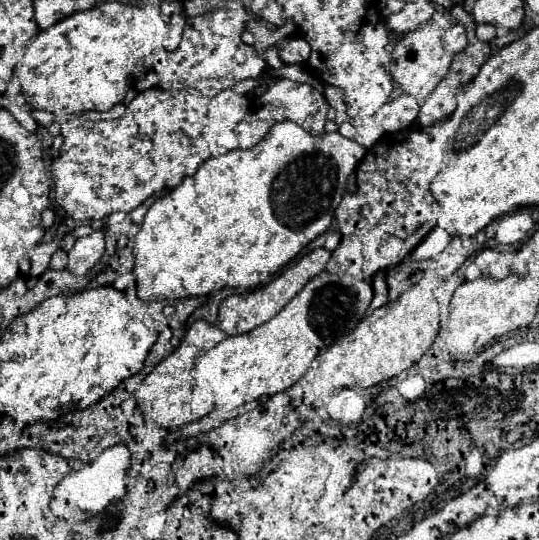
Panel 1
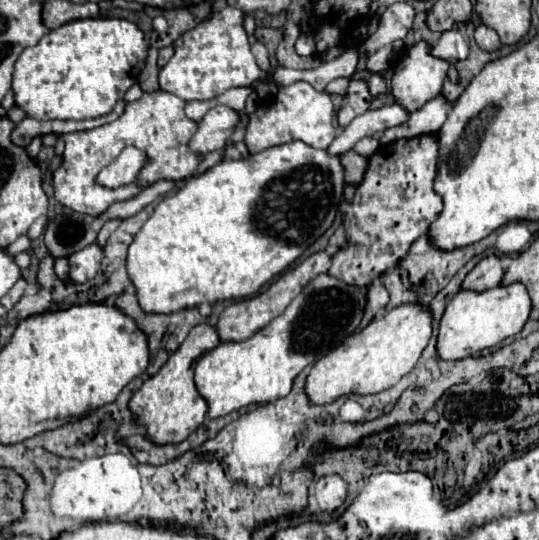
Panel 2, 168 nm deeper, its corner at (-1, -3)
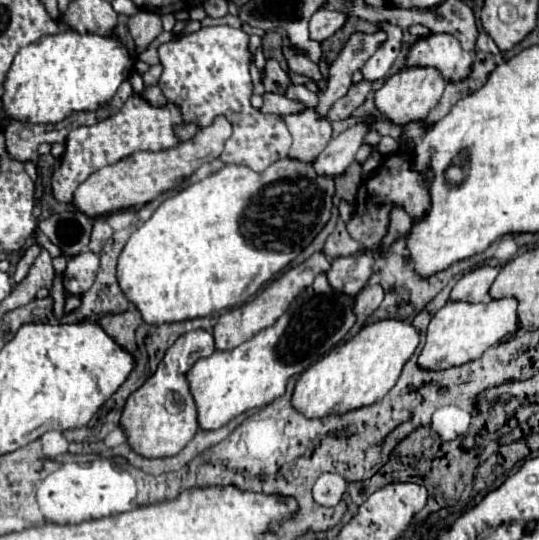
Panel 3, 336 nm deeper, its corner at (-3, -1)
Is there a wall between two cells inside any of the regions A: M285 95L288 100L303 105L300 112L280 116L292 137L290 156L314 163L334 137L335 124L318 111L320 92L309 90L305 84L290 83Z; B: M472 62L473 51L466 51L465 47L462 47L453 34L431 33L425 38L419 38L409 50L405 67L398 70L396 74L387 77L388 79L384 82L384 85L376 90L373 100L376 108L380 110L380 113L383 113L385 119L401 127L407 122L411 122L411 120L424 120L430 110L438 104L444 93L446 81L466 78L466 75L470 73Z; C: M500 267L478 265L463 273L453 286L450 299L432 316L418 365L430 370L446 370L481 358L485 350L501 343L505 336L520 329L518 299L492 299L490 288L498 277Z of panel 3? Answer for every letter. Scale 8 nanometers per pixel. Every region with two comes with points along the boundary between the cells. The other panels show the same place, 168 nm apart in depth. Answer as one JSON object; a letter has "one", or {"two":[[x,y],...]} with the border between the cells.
{"A":"one","B":{"two":[[405,66],[433,66],[446,80]]},"C":{"two":[[493,299],[487,302],[449,301]]}}

